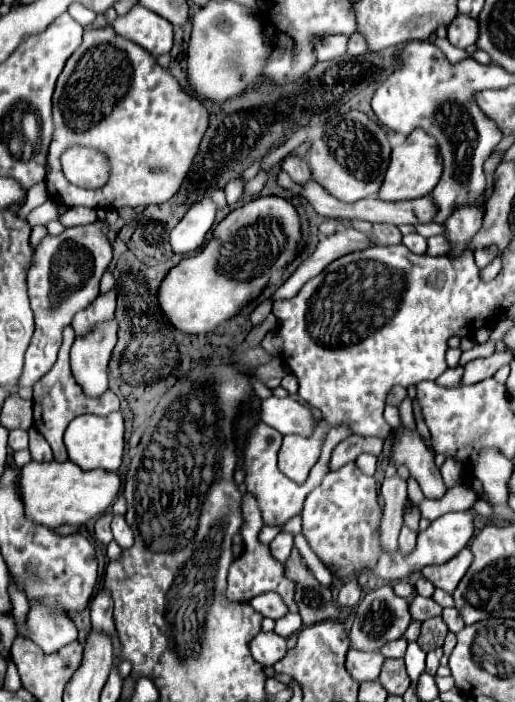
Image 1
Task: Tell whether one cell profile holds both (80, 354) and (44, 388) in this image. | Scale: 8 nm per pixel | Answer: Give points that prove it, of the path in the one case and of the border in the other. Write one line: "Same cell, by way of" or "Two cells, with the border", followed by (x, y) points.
Two cells, with the border (76, 335), (75, 342), (70, 350), (70, 366), (73, 377), (77, 380), (77, 383), (81, 384), (82, 390), (90, 398), (100, 398), (110, 388)

